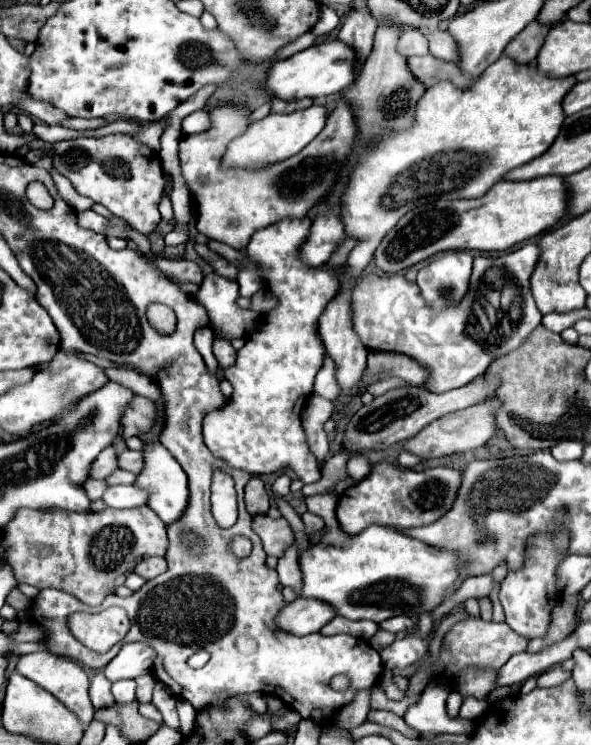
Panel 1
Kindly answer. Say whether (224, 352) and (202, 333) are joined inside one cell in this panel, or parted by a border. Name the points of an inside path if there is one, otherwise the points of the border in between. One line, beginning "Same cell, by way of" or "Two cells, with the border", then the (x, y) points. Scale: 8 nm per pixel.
Two cells, with the border (216, 337), (213, 340), (212, 351), (220, 367)

